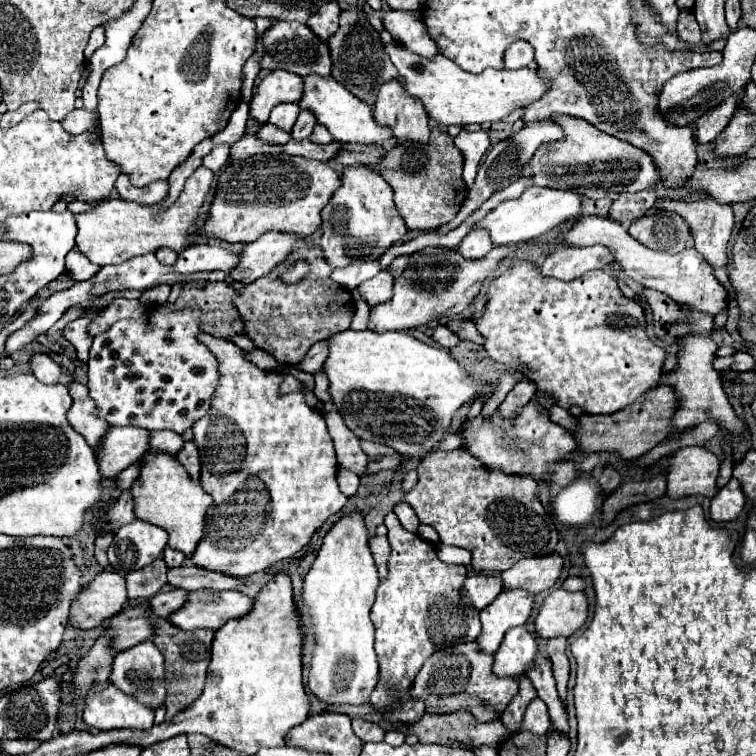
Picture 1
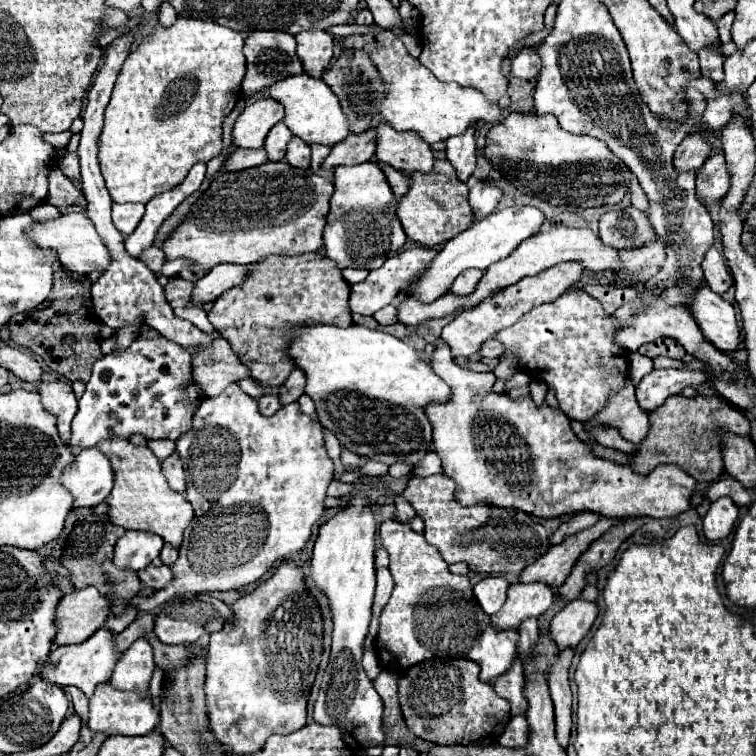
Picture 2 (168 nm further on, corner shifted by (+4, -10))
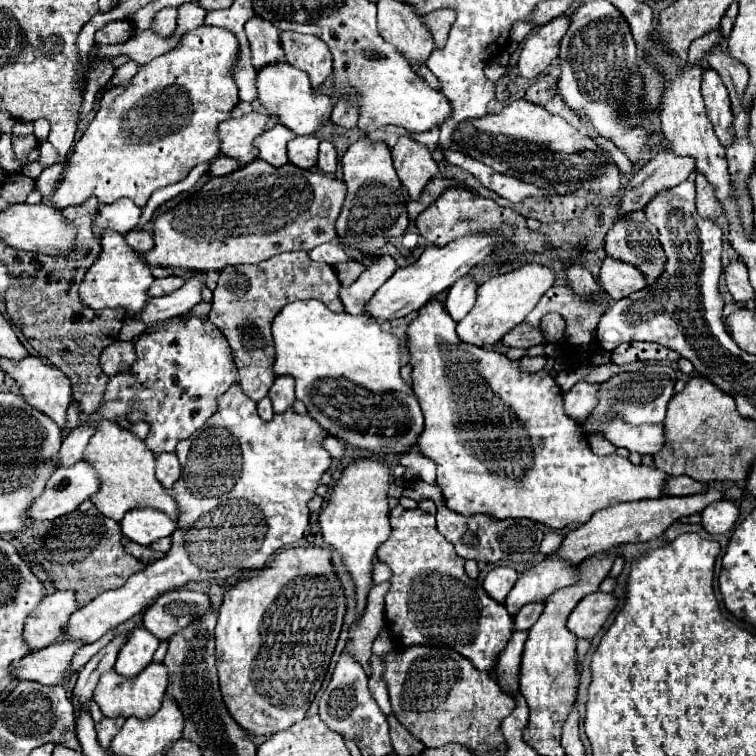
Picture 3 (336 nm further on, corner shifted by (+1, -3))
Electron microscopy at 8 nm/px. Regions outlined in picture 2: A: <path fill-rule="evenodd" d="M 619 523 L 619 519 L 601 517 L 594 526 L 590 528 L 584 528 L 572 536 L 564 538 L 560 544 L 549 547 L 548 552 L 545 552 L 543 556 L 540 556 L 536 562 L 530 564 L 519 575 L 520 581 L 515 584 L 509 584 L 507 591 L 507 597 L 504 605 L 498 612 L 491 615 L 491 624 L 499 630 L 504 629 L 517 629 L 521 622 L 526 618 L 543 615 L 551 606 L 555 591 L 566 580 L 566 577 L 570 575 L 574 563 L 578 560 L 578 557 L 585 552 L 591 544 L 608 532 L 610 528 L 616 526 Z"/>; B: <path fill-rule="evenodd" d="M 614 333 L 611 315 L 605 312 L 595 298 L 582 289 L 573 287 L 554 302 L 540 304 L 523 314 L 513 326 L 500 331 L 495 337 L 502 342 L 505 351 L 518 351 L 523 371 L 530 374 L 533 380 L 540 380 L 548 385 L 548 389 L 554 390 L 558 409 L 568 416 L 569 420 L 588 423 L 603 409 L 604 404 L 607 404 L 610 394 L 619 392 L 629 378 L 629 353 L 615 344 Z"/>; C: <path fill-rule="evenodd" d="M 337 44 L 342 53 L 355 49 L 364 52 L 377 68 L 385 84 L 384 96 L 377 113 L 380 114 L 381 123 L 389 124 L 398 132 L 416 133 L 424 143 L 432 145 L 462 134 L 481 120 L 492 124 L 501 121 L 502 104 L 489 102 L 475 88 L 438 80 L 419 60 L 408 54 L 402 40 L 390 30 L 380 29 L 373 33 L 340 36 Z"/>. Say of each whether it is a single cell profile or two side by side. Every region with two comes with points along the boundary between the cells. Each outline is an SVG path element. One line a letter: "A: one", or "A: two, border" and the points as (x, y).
A: two, border (519, 581), (543, 580), (554, 591)
B: one
C: one

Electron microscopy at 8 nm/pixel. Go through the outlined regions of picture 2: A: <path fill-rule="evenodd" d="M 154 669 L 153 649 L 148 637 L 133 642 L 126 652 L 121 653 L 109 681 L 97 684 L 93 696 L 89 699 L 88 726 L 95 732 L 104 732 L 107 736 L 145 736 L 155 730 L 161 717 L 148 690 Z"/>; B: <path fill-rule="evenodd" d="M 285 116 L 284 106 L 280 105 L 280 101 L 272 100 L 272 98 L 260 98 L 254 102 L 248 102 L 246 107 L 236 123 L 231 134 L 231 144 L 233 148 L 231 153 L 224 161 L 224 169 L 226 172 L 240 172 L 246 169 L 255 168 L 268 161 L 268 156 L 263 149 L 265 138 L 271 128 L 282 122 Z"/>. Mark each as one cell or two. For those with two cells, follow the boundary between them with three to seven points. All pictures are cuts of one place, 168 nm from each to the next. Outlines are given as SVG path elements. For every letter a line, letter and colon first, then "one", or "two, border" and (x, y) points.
A: two, border (107, 682), (118, 689), (139, 692), (148, 691)
B: two, border (233, 148), (248, 148), (262, 148)

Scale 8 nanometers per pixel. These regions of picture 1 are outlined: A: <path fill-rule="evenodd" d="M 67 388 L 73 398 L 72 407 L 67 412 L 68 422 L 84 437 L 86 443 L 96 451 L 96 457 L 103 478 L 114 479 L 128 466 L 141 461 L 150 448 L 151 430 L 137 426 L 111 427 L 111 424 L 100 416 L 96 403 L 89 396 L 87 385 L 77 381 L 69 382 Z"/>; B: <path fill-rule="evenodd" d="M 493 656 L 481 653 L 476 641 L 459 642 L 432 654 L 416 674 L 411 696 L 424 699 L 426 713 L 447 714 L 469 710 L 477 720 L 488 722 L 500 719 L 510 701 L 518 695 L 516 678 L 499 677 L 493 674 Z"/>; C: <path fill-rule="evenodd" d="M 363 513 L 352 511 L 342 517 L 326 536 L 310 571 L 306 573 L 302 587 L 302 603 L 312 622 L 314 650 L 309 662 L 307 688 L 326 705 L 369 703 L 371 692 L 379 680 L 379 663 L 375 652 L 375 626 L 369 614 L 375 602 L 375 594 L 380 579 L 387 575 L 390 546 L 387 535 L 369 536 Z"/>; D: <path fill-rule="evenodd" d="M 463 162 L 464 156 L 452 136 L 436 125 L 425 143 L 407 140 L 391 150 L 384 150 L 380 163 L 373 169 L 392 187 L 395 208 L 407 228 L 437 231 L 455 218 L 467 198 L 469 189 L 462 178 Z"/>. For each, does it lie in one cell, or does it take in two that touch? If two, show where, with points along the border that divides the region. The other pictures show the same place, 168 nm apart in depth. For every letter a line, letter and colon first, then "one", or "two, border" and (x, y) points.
A: two, border (110, 426), (102, 440), (102, 446), (98, 453)
B: one
C: two, border (369, 536), (367, 545), (378, 575), (381, 578)
D: one

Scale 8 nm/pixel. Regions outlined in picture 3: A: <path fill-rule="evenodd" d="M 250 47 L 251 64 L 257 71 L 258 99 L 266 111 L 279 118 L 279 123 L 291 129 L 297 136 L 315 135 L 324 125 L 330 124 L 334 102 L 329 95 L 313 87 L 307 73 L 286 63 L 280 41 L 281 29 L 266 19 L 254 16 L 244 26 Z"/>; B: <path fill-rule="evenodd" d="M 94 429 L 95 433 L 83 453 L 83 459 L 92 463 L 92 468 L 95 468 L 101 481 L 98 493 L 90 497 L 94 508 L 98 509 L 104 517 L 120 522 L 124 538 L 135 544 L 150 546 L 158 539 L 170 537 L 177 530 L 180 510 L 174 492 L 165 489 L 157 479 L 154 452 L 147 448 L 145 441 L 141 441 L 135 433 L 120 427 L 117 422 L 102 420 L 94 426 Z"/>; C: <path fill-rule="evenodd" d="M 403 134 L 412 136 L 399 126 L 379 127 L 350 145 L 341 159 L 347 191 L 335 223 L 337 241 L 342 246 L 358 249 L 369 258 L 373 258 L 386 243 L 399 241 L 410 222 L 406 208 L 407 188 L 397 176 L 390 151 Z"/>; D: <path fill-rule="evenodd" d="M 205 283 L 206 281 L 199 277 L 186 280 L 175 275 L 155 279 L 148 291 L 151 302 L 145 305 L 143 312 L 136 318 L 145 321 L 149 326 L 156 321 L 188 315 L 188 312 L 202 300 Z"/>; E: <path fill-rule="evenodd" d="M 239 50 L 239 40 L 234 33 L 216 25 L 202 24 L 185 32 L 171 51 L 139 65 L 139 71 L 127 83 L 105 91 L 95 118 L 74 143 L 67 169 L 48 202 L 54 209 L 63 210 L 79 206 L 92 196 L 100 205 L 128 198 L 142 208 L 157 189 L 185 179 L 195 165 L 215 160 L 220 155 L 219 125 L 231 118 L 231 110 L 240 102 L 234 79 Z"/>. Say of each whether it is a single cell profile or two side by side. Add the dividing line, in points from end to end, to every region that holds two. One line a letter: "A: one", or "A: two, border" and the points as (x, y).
A: two, border (285, 62), (266, 64), (258, 72)
B: two, border (119, 521), (133, 508), (152, 507), (163, 512), (176, 522)
C: two, border (363, 136), (372, 141), (382, 141), (389, 148)
D: two, border (185, 279), (174, 291), (152, 298)
E: one

